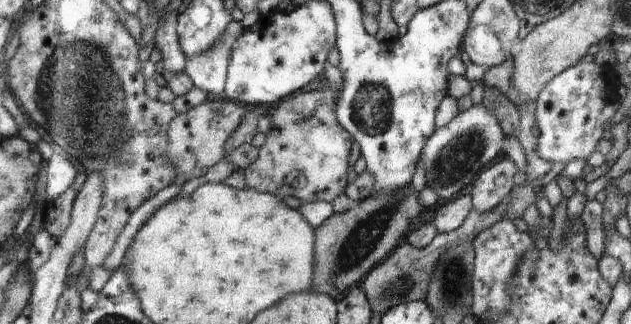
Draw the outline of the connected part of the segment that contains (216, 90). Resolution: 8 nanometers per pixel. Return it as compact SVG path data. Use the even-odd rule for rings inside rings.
M233 21L214 49L199 54L197 58L186 59L184 72L194 87L203 89L210 98L224 98L230 56L234 44L243 33L242 23Z

